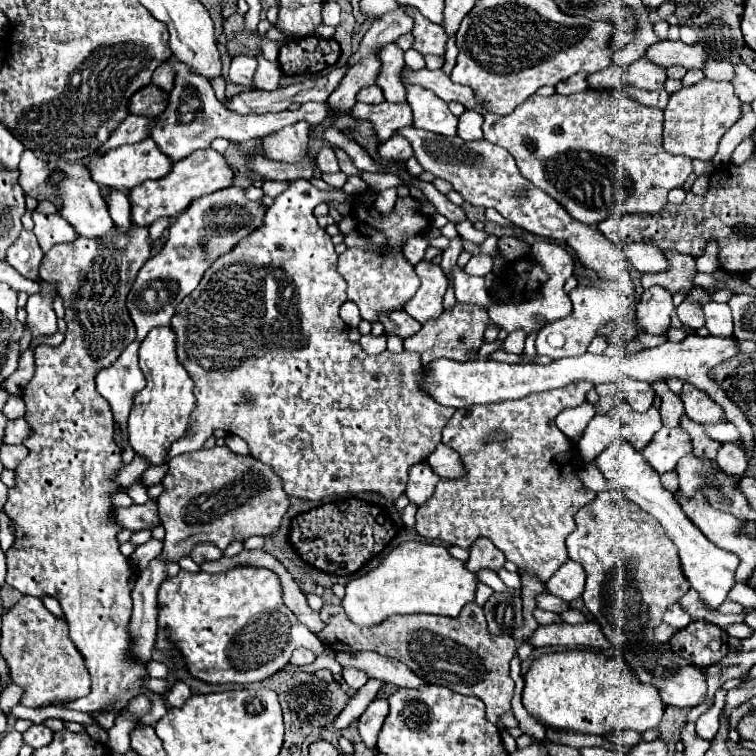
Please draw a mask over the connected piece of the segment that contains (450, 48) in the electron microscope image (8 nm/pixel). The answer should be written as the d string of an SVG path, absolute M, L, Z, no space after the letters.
M455 35L448 38L446 43L446 54L445 54L445 63L441 68L447 75L451 74L451 71L456 63L456 58L458 55L458 48L456 46L456 37Z

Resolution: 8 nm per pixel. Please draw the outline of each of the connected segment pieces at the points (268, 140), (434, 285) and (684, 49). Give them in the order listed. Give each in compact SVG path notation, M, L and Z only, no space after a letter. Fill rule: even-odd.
M295 123L275 131L273 135L265 137L265 155L273 161L285 163L299 163L309 161L315 165L315 159L307 157L307 143L309 143L309 123Z
M421 261L415 267L415 273L421 279L421 287L405 305L405 311L419 323L425 323L429 319L437 319L443 313L443 295L449 281L445 271L431 261Z
M659 41L647 49L645 57L661 67L681 65L685 69L705 69L711 55L701 47L701 43L685 45L683 41Z

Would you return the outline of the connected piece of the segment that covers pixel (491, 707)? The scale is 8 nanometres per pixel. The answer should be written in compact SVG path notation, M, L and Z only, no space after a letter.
M325 603L321 619L325 621L321 641L331 649L375 651L405 663L415 675L425 677L431 685L443 685L461 695L475 695L485 703L489 721L503 731L499 715L511 709L509 701L515 683L509 675L509 661L517 643L509 635L489 635L483 609L477 603L465 605L457 619L439 615L391 615L383 623L377 623L377 627L357 627L345 615L341 603Z

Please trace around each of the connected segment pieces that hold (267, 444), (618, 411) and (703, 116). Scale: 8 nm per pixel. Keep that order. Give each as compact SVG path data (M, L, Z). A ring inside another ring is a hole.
M305 179L291 181L289 187L281 195L277 195L273 205L267 209L263 225L259 229L255 229L253 233L249 233L233 251L219 257L209 267L209 271L205 271L205 275L203 275L201 283L197 285L197 289L181 301L181 305L177 307L177 311L171 319L171 327L173 327L173 333L175 333L175 339L177 339L179 363L185 367L185 371L189 373L189 377L195 383L193 391L195 391L195 399L197 399L197 409L193 413L195 415L195 421L193 421L195 433L191 433L189 439L179 439L177 443L173 443L169 459L173 455L179 455L179 453L203 449L203 443L217 429L221 429L225 433L239 435L249 445L249 449L251 449L249 455L263 461L265 465L269 465L281 477L283 491L289 497L321 501L321 499L331 497L331 495L355 495L355 493L365 493L367 491L367 493L379 493L389 501L397 501L397 497L405 493L409 467L413 467L419 461L425 461L429 457L429 453L437 447L437 443L441 441L441 429L451 419L449 415L453 415L455 409L435 403L429 395L425 395L419 389L417 373L421 371L421 355L419 353L409 353L409 351L403 351L399 355L389 353L389 351L383 351L379 355L367 355L359 347L359 343L351 343L347 339L347 325L339 317L339 309L347 301L345 279L341 279L341 275L337 273L337 253L333 249L331 237L325 233L323 227L319 227L319 223L313 215L315 205L330 201L346 203L346 199L346 193L343 189L321 191ZM285 325L289 325L289 349L281 347L281 337L287 331Z
M623 401L611 411L611 415L615 415L621 423L621 437L625 437L637 451L641 451L661 429L661 417L655 407L645 413L637 413Z
M703 79L693 87L683 87L669 97L665 107L663 147L673 155L685 155L689 159L701 159L709 163L717 153L721 137L739 119L739 115L741 101L735 97L731 83Z

